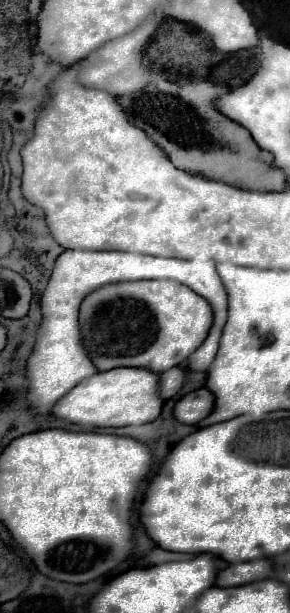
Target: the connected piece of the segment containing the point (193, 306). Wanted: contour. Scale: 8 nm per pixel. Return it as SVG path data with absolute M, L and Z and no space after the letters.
M134 281L106 285L90 293L80 307L82 341L100 371L144 367L156 373L182 365L208 337L212 309L176 281Z

